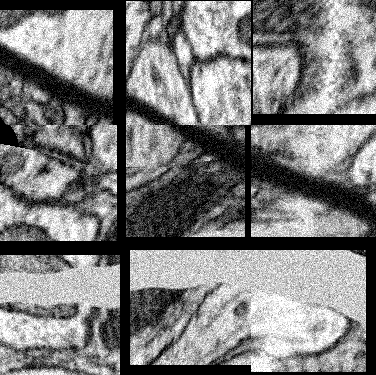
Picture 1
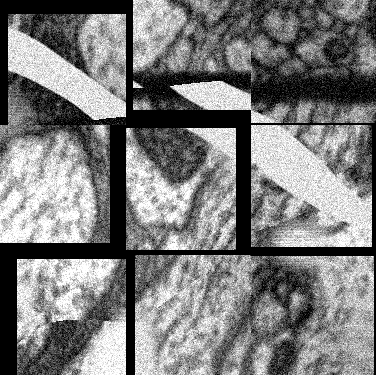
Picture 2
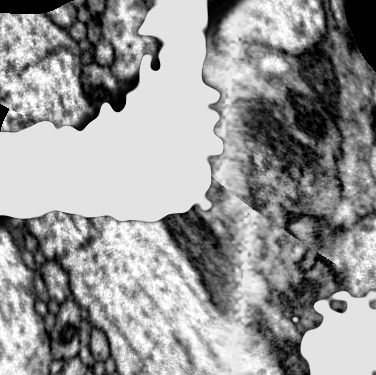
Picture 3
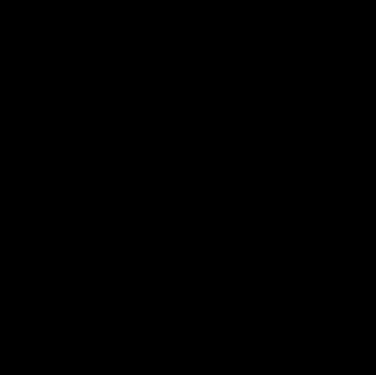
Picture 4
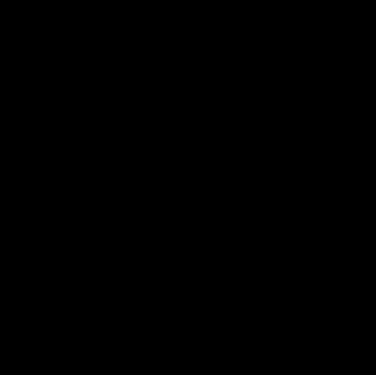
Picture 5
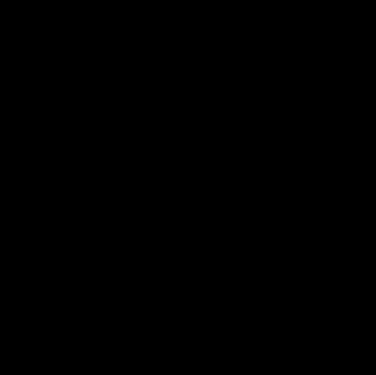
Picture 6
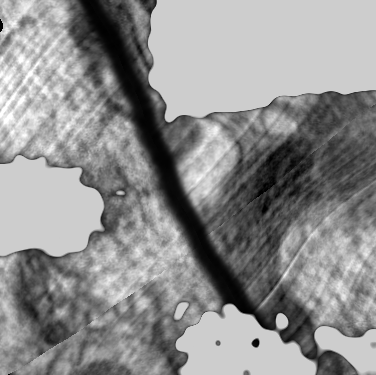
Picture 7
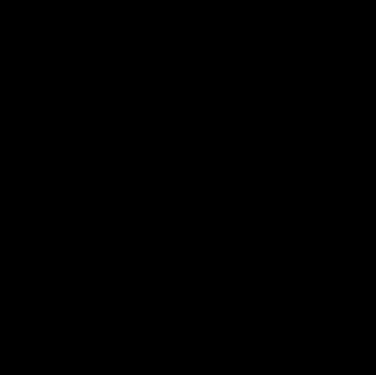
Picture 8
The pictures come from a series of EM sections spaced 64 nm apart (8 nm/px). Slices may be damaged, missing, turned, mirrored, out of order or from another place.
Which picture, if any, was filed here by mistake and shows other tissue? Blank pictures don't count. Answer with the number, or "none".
1

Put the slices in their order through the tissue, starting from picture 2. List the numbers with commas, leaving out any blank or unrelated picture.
2, 7, 3

